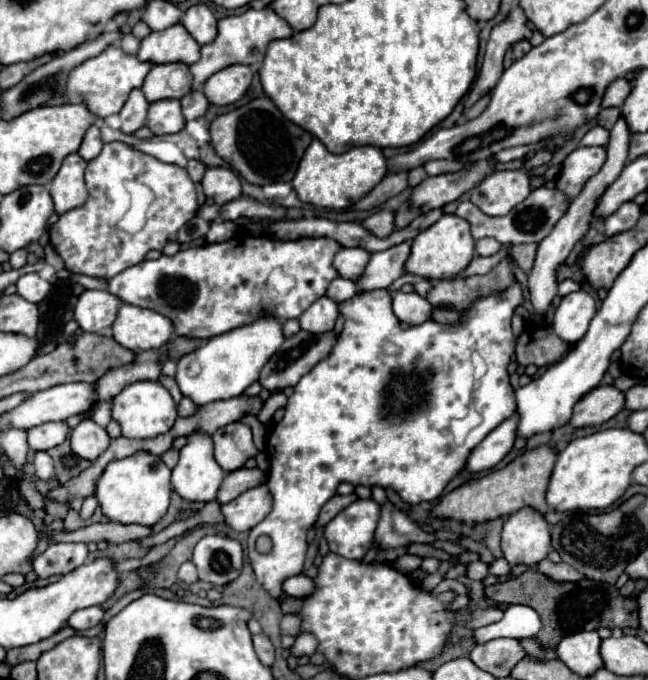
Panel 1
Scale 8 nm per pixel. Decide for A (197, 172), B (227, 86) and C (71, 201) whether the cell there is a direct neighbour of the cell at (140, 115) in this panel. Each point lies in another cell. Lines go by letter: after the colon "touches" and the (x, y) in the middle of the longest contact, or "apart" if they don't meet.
A: apart
B: apart
C: apart

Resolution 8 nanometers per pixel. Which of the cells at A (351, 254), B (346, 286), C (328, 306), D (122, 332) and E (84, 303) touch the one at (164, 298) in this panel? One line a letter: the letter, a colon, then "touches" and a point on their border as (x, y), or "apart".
A: touches (332, 262)
B: touches (328, 285)
C: touches (310, 305)
D: touches (154, 311)
E: touches (114, 294)

